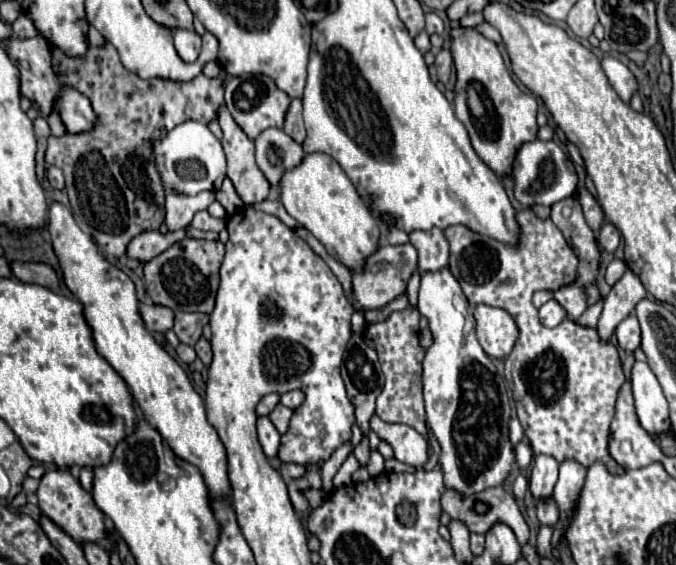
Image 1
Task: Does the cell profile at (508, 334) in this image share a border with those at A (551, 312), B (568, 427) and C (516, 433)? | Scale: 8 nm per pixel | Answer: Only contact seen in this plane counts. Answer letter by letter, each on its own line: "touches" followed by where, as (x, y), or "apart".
A: apart
B: touches (511, 319)
C: apart

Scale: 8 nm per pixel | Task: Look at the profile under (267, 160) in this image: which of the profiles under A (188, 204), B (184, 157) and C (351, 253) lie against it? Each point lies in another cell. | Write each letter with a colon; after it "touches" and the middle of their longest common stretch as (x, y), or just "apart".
A: apart
B: apart
C: touches (289, 170)

